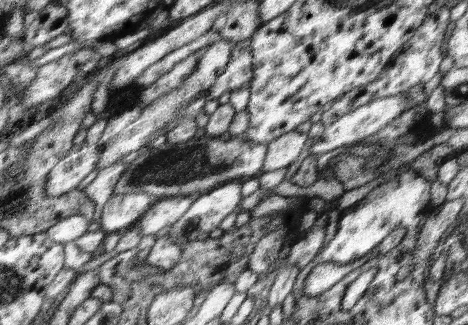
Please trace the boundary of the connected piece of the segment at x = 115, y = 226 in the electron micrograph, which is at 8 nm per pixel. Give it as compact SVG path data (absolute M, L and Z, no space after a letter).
M138 192L128 196L111 196L104 208L102 229L106 232L122 232L135 226L158 203L158 196Z

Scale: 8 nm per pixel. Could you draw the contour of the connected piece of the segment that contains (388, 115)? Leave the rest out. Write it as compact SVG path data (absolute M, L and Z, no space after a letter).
M400 94L360 106L325 127L322 137L310 147L310 154L326 154L340 146L352 145L369 137L398 118L408 105L408 96Z

